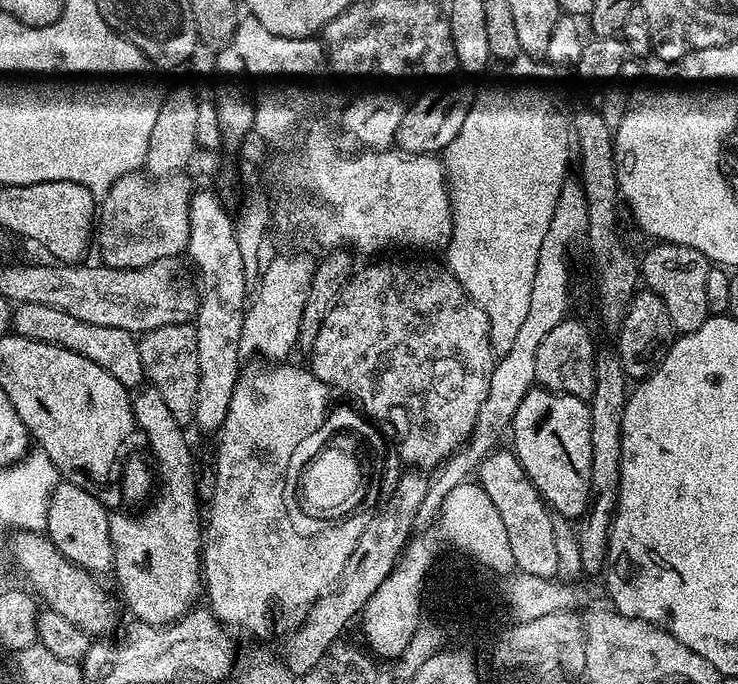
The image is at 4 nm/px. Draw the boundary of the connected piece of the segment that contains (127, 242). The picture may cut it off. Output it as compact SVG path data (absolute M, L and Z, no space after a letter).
M140 172L118 178L98 204L94 244L100 247L101 265L110 268L141 268L158 258L180 256L190 236L190 198L194 185L187 175L153 178Z

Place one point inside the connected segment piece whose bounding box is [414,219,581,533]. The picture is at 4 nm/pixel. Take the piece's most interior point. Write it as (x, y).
(513, 376)

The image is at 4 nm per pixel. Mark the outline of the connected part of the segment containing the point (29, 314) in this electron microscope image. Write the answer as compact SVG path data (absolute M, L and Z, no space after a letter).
M24 303L13 311L12 328L17 335L34 342L50 343L90 359L95 365L102 366L126 389L136 390L145 383L137 337L126 330L118 330L118 326L94 326L94 322L82 322L82 318L66 314L66 310L54 310L54 306Z

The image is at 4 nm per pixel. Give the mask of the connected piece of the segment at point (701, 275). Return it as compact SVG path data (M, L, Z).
M656 242L651 245L653 248L639 261L639 275L646 285L647 291L658 294L662 303L666 305L666 311L670 313L670 322L677 333L693 332L702 326L709 318L709 311L706 300L706 278L710 262L698 250L694 250L685 244L665 244Z

